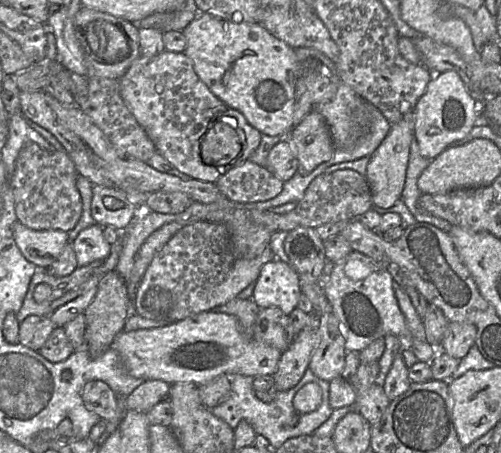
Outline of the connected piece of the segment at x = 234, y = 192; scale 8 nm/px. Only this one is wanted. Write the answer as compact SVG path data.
M247 160L222 175L216 185L231 201L253 203L276 197L282 191L284 182L267 167Z

